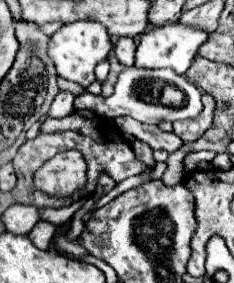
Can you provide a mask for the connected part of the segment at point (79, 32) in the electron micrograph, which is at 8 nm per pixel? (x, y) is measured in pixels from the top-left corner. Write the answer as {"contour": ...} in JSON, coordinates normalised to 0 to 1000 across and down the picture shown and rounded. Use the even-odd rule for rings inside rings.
{"contour":[[[303,78],[303,85],[278,85],[252,113],[235,113],[218,127],[209,198],[235,219],[244,261],[261,276],[329,290],[355,311],[372,311],[406,283],[415,219],[449,212],[466,198],[474,170],[483,170],[483,155],[466,141],[457,106],[440,99],[440,85],[423,85],[423,78]]]}

